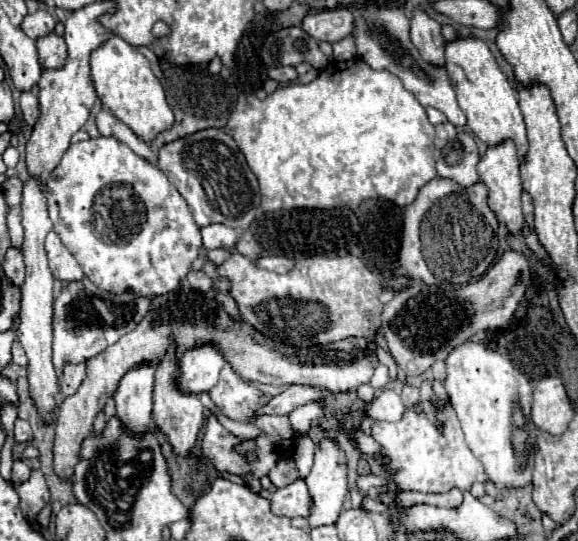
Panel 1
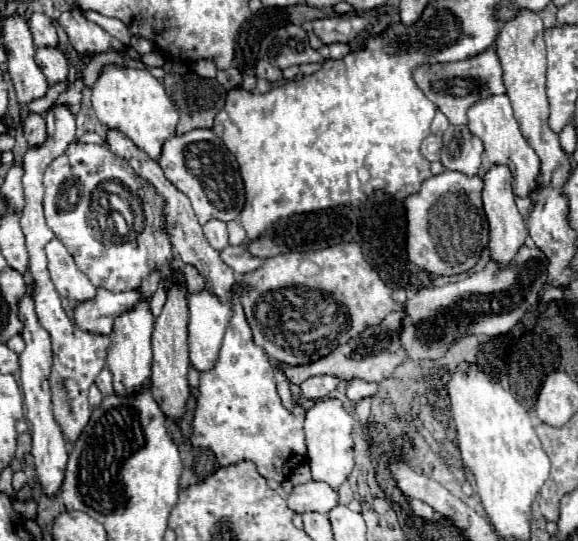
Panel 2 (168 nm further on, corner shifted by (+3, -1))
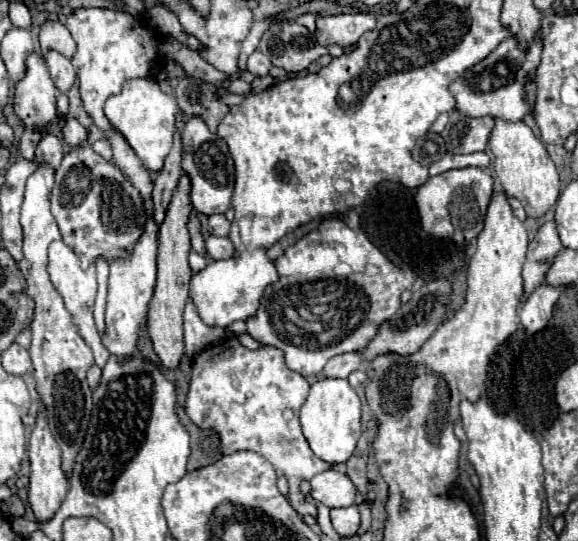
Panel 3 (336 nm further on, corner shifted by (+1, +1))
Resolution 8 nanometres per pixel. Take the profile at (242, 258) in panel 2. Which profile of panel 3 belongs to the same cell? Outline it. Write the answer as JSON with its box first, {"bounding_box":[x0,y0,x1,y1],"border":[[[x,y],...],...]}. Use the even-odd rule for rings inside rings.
{"bounding_box":[206,236,236,260],"border":[[[208,236],[206,248],[208,248],[208,254],[210,254],[214,260],[232,258],[232,254],[236,252],[234,246],[232,246],[232,242],[230,242],[228,238],[218,238],[218,236]]]}

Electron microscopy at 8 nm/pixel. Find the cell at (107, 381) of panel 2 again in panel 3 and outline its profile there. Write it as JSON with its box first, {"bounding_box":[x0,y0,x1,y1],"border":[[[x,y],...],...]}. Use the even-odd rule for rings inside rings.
{"bounding_box":[48,240,110,368],"border":[[[56,240],[52,242],[50,246],[50,254],[48,254],[50,262],[48,262],[48,272],[50,272],[50,280],[54,284],[54,288],[60,292],[60,296],[64,298],[64,304],[68,308],[68,312],[72,314],[74,318],[74,324],[78,324],[80,328],[80,334],[82,338],[88,342],[88,346],[92,348],[92,354],[94,354],[94,362],[98,368],[104,368],[108,358],[110,358],[110,352],[102,346],[100,342],[100,334],[94,326],[94,318],[92,318],[92,308],[94,308],[94,300],[96,300],[96,268],[90,266],[86,272],[80,268],[80,260],[78,256],[62,242],[62,240]]]}

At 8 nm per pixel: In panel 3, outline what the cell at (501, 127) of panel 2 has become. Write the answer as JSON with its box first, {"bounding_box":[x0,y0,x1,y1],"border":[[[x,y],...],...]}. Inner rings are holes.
{"bounding_box":[490,118,560,216],"border":[[[494,118],[494,128],[490,134],[490,152],[494,156],[494,172],[498,174],[508,196],[518,198],[528,216],[544,216],[560,194],[560,178],[554,162],[550,160],[544,144],[534,136],[532,128],[524,122],[504,122],[502,118]]]}

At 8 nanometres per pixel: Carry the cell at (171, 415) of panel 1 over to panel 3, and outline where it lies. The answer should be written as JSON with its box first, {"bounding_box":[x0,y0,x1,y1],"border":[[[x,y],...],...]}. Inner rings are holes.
{"bounding_box":[148,176,192,370],"border":[[[188,176],[180,178],[180,184],[176,188],[176,194],[172,196],[172,202],[166,212],[166,220],[160,226],[160,248],[158,248],[158,282],[154,288],[154,298],[150,302],[148,310],[148,336],[152,340],[154,352],[162,360],[162,366],[168,370],[176,370],[182,356],[184,356],[184,342],[182,342],[182,314],[184,306],[188,302],[188,284],[192,278],[190,266],[188,266],[188,254],[190,254],[190,236],[186,228],[188,214],[192,210],[190,204],[190,180]]]}

